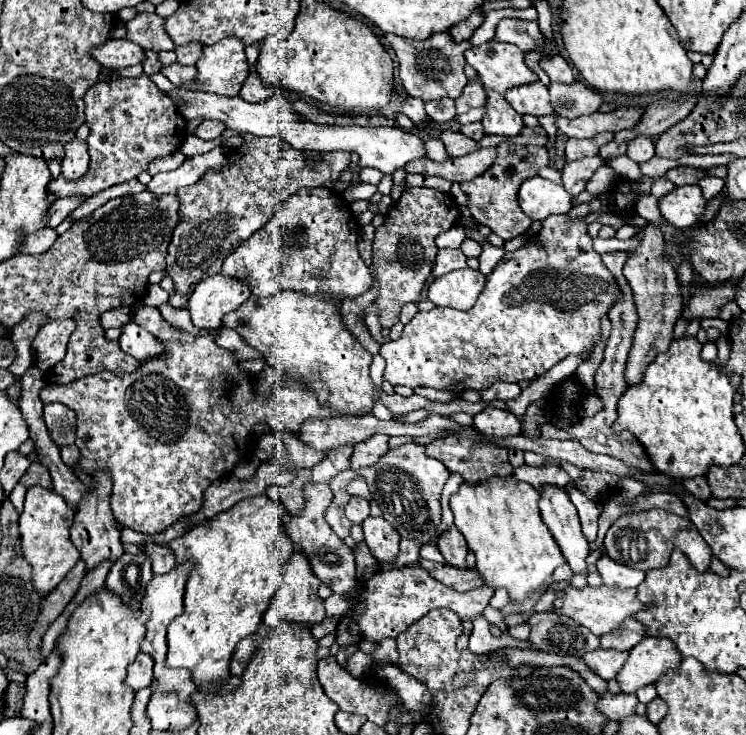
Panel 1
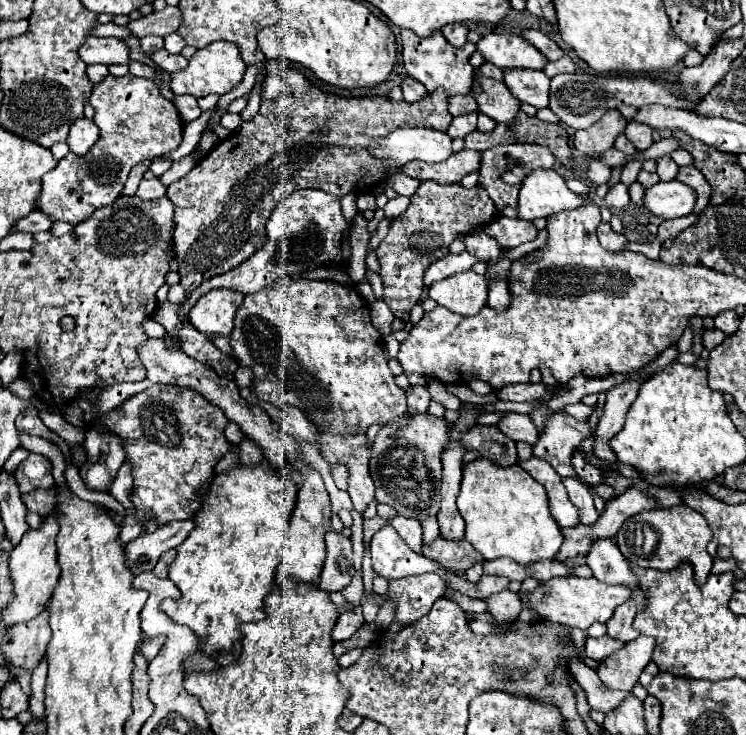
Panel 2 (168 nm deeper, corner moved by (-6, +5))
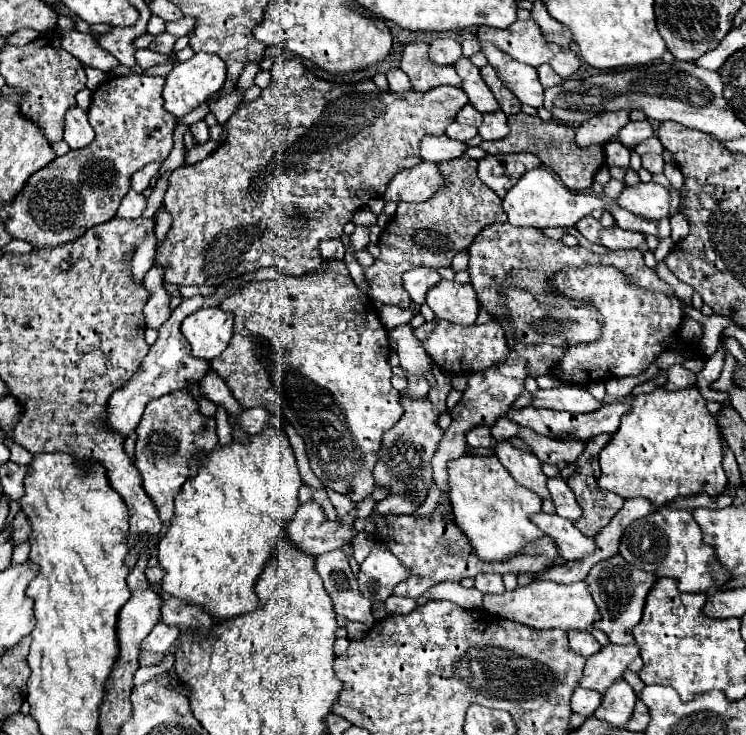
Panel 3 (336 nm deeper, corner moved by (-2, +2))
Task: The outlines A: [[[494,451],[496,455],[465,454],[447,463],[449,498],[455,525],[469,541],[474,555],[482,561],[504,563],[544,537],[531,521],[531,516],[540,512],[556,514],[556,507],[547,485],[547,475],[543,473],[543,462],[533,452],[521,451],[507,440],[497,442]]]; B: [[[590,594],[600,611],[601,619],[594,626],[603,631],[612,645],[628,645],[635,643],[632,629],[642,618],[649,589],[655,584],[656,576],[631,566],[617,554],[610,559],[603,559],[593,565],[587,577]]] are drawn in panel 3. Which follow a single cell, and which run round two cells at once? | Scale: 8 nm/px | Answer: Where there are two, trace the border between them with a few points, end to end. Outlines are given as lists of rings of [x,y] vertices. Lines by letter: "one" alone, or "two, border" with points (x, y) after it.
A: two, border (495, 456), (520, 484), (530, 488), (540, 498), (542, 511)
B: one

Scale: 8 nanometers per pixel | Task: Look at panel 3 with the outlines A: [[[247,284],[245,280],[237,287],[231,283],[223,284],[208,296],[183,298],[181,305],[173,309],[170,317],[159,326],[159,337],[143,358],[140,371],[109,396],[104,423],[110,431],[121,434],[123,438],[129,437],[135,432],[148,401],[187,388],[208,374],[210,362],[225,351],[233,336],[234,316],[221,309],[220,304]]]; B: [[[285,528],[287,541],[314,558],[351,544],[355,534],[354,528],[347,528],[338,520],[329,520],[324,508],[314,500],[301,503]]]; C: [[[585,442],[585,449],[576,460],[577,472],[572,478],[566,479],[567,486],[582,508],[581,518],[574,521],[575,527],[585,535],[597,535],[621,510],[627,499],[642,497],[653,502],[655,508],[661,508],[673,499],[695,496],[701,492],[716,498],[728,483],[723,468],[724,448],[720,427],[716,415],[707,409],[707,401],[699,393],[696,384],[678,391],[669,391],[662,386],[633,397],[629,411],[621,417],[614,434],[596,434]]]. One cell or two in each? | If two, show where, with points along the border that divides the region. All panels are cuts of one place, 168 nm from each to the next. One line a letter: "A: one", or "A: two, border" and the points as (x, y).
A: two, border (219, 306), (194, 310), (179, 328), (189, 345), (189, 352), (209, 362)
B: one
C: two, border (612, 434), (598, 453), (600, 475), (597, 485), (601, 489), (619, 494), (625, 500)

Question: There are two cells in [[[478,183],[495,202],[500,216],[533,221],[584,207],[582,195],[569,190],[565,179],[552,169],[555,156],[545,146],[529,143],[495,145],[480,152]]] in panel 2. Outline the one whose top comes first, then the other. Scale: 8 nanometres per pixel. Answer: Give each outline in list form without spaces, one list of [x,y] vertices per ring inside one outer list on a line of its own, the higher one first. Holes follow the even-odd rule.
[[[529,143],[495,145],[495,147],[488,148],[480,154],[478,183],[489,193],[491,200],[495,202],[499,215],[508,218],[518,218],[517,199],[523,179],[533,170],[539,168],[552,169],[556,162],[555,156],[545,146]]]
[[[554,169],[533,170],[523,179],[517,199],[517,217],[533,221],[584,207],[582,195],[569,190]]]

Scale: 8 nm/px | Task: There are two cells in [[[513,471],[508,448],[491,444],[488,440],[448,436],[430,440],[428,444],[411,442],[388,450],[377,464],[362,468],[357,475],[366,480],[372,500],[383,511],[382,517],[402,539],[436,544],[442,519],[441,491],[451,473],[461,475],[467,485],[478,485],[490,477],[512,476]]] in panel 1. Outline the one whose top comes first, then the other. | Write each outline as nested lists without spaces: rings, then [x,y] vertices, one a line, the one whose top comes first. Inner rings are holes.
[[[448,436],[442,439],[430,440],[424,444],[426,454],[441,461],[451,473],[463,477],[467,485],[478,485],[490,477],[512,476],[514,467],[509,463],[508,448],[491,444],[488,440],[472,440],[468,437]]]
[[[411,442],[388,450],[377,464],[362,468],[357,475],[366,480],[372,500],[383,511],[382,517],[402,539],[436,544],[442,519],[441,491],[450,472],[441,461],[426,454],[424,444]]]

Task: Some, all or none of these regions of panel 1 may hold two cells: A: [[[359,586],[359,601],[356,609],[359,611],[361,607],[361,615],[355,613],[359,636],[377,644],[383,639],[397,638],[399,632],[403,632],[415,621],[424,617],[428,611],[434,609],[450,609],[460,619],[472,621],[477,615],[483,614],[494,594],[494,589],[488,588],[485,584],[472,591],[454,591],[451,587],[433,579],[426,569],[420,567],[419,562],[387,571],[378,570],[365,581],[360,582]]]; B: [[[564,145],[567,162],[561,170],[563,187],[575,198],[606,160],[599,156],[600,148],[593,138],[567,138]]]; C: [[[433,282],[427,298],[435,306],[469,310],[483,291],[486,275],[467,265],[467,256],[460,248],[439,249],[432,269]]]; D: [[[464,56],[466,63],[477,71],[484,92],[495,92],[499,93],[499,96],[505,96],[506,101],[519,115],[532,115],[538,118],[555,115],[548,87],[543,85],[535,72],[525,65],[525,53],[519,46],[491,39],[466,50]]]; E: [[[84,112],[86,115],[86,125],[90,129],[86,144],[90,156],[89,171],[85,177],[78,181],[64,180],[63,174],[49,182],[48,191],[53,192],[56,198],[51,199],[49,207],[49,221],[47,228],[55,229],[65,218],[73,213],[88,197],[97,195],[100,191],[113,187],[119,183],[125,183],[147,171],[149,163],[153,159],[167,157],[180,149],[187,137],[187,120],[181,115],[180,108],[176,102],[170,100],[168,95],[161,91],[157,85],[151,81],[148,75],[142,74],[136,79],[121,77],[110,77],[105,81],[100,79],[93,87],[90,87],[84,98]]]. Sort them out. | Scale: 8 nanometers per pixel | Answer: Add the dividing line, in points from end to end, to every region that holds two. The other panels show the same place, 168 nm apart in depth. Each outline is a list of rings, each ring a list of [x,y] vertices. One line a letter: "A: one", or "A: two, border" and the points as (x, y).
A: one
B: two, border (598, 154), (582, 158), (567, 161)
C: two, border (467, 266), (451, 270), (435, 278)
D: two, border (538, 80), (514, 86), (505, 96)
E: two, border (87, 197), (85, 195), (67, 195), (56, 198)

